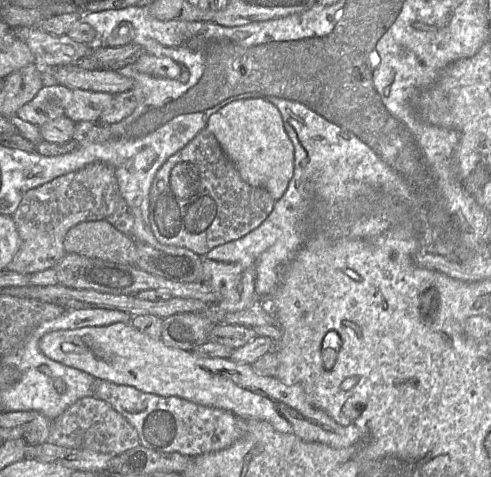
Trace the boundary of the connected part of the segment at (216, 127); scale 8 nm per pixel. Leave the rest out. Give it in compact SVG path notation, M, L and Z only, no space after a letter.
M260 98L230 102L209 117L206 129L216 137L246 183L266 189L276 201L282 197L293 176L294 146L274 104Z

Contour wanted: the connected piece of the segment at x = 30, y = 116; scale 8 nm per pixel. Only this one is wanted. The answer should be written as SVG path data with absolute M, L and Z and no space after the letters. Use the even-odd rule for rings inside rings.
M61 85L44 86L37 95L17 110L16 115L31 124L42 124L65 115L72 90Z

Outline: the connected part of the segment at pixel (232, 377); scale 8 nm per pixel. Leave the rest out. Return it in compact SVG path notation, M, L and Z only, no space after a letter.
M118 322L108 326L49 332L39 340L39 348L48 358L88 373L97 380L134 387L139 391L158 396L176 396L195 404L231 412L242 419L266 421L275 430L281 433L294 434L307 442L318 442L340 449L355 444L361 436L361 431L357 425L340 425L327 413L315 408L299 384L287 386L274 376L258 375L250 364L234 362L229 358L198 356L191 351L166 346L161 339L153 339L143 334L131 323Z

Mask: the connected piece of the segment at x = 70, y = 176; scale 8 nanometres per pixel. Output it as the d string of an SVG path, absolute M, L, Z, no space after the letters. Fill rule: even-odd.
M94 162L28 190L13 214L20 248L6 270L20 274L53 268L64 256L67 232L81 222L106 220L127 236L133 235L134 219L122 196L114 168Z

